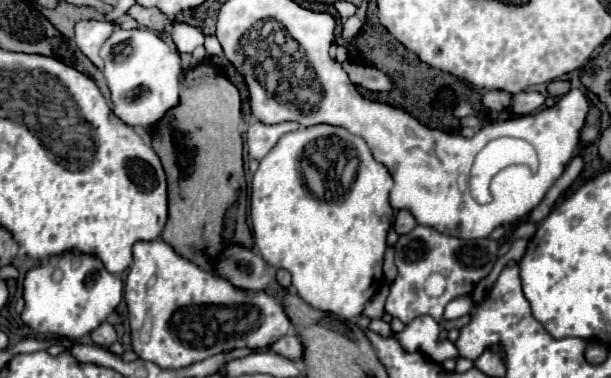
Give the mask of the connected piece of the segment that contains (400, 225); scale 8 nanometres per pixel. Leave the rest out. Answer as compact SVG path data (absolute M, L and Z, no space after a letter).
M399 210L397 212L397 216L395 216L395 232L397 234L407 234L407 232L411 232L413 228L415 228L415 218L413 218L413 214L411 212L407 212L407 210Z

